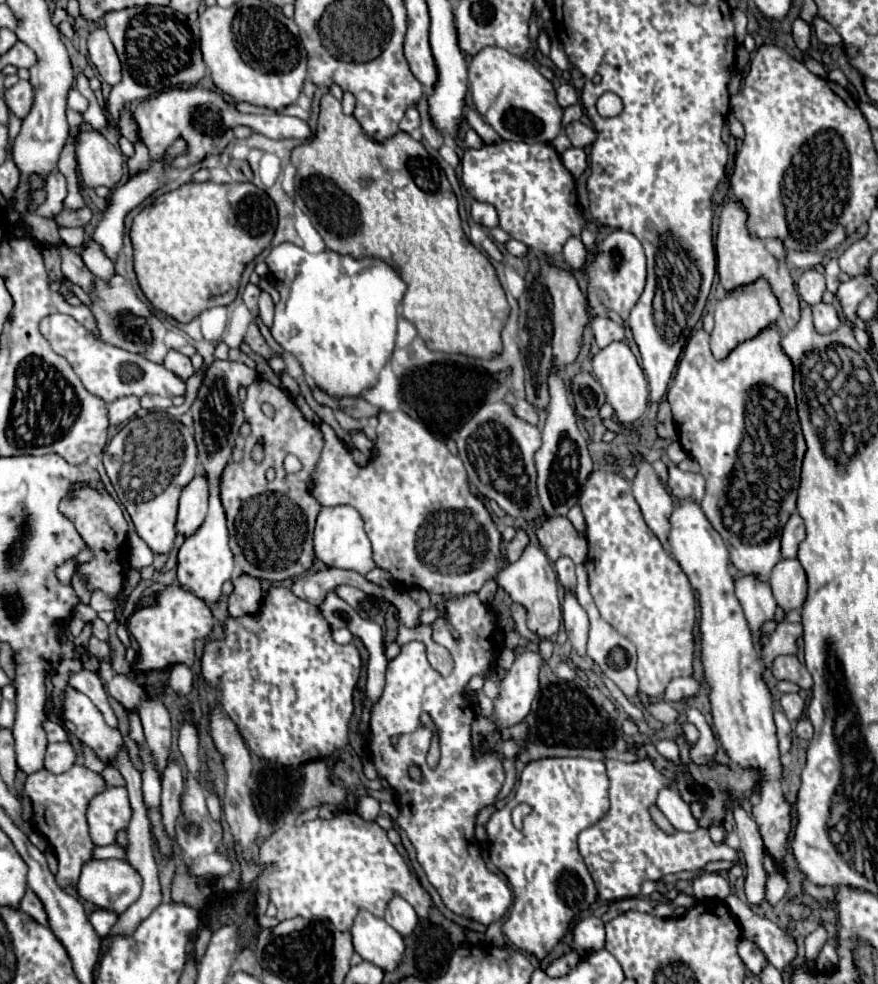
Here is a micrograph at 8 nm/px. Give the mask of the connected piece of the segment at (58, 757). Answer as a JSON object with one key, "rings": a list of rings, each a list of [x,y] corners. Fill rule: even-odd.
{"rings":[[[68,741],[48,743],[44,753],[44,769],[50,773],[64,773],[76,763],[76,753]]]}

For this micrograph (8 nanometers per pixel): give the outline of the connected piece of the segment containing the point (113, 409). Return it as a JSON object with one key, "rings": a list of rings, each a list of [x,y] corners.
{"rings":[[[126,395],[116,399],[114,403],[110,403],[108,407],[108,417],[112,425],[122,425],[128,419],[132,419],[136,415],[136,411],[140,409],[140,397],[136,395]]]}

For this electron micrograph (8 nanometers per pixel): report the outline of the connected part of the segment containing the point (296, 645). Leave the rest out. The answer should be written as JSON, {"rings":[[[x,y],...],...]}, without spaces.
{"rings":[[[272,587],[266,593],[264,603],[262,603],[262,607],[260,607],[260,611],[256,615],[244,615],[244,617],[238,617],[238,619],[228,617],[226,625],[224,625],[224,639],[206,643],[206,649],[204,649],[201,658],[201,673],[204,675],[204,679],[212,687],[216,687],[220,691],[220,703],[222,703],[222,707],[226,711],[226,715],[238,725],[238,729],[240,729],[244,741],[248,743],[250,751],[254,755],[258,755],[260,759],[266,759],[270,763],[278,763],[278,765],[284,765],[284,767],[298,767],[298,765],[308,763],[308,761],[330,757],[334,751],[338,751],[338,749],[348,745],[348,723],[350,723],[350,717],[354,713],[352,695],[354,695],[354,689],[356,689],[356,683],[358,683],[358,677],[360,677],[360,669],[362,669],[362,659],[360,659],[360,653],[358,653],[356,645],[352,645],[352,643],[350,645],[338,645],[332,639],[330,625],[322,617],[320,609],[310,605],[310,603],[306,603],[304,599],[298,599],[286,587]]]}

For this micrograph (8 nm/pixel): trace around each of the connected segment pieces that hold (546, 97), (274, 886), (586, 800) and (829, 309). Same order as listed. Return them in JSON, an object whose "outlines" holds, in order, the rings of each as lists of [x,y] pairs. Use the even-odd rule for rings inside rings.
{"outlines":[[[[486,47],[472,57],[468,79],[478,113],[502,139],[550,143],[562,133],[564,109],[556,101],[556,89],[530,61],[498,47]]],[[[336,813],[332,819],[316,819],[308,821],[300,827],[296,825],[280,825],[270,835],[268,841],[262,843],[258,851],[258,861],[266,865],[266,871],[258,877],[256,893],[268,893],[270,901],[278,907],[278,919],[292,919],[296,915],[302,917],[328,917],[336,929],[346,931],[352,927],[352,919],[356,917],[358,909],[368,909],[374,915],[384,917],[384,907],[388,905],[388,899],[392,895],[404,897],[412,907],[416,909],[418,917],[428,917],[428,911],[432,907],[430,895],[424,891],[424,887],[418,883],[418,879],[408,873],[408,867],[396,847],[386,837],[386,831],[376,825],[374,821],[362,821],[354,813]]],[[[552,757],[530,761],[524,767],[516,797],[506,803],[504,809],[498,809],[486,825],[490,861],[508,877],[514,889],[514,911],[502,931],[514,945],[520,945],[518,949],[532,953],[540,961],[562,941],[570,923],[588,911],[598,897],[576,839],[580,831],[598,823],[608,809],[608,775],[604,761]],[[518,803],[532,807],[532,815],[526,817],[522,831],[518,831],[510,819],[510,811]]],[[[818,303],[812,307],[812,313],[814,313],[814,329],[822,335],[834,333],[840,327],[840,317],[834,305]]]]}

